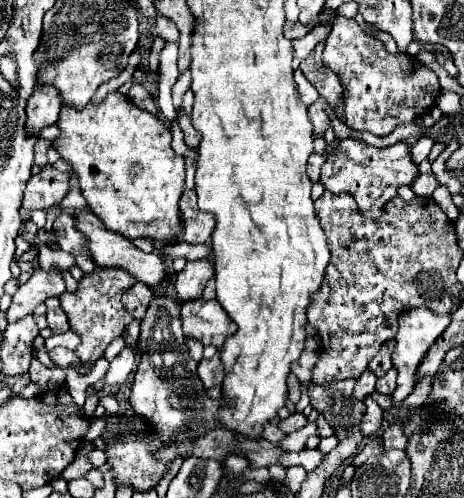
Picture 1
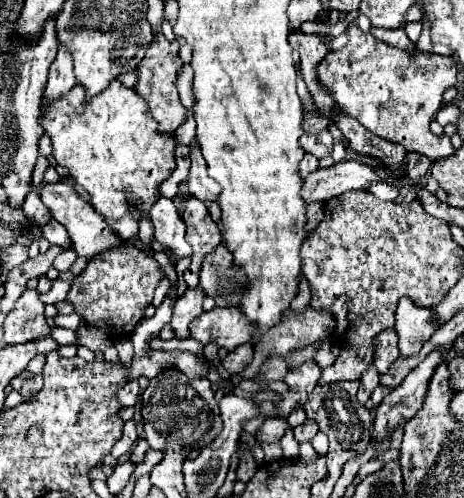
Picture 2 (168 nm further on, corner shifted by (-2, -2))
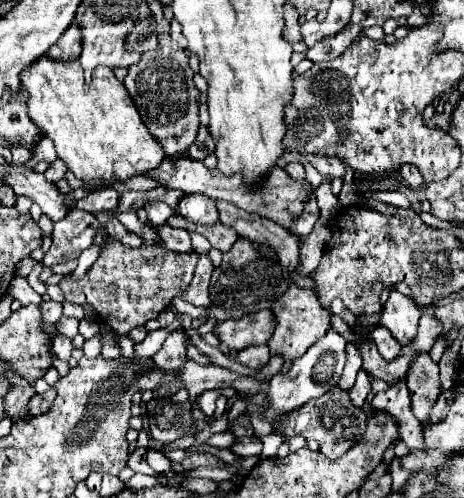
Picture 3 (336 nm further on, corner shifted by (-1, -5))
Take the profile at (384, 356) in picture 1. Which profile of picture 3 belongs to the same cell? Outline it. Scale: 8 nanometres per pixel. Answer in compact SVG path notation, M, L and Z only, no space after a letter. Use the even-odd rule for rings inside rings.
M376 326L374 330L370 330L370 336L374 338L378 352L384 356L384 360L394 360L400 352L400 344L394 340L394 336L390 336L390 332L382 326Z

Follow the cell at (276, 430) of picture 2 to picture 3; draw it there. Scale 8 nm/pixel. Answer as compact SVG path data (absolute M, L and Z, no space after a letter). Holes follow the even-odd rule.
M244 436L244 438L236 438L234 444L230 446L230 450L242 458L246 456L260 456L262 452L262 442L256 436Z

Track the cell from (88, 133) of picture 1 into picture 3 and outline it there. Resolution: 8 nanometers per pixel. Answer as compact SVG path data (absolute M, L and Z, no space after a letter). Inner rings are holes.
M40 56L20 76L22 90L28 94L26 106L32 122L54 140L58 156L66 166L96 192L102 182L128 180L154 170L164 160L162 146L150 136L124 84L106 66L98 66L86 84L78 62L56 62Z

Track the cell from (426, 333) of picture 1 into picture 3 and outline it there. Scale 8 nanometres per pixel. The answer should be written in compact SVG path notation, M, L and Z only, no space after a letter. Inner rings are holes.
M392 290L390 298L384 304L380 326L388 328L402 346L408 346L416 334L418 320L420 320L420 308L412 302L412 298L400 294L398 290Z

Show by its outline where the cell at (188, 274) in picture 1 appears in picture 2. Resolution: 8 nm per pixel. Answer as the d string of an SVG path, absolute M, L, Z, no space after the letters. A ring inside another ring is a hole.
M197 285L197 289L185 289L185 293L181 297L177 297L175 309L173 309L173 319L171 319L171 327L177 335L177 339L185 339L189 337L189 323L203 313L203 287Z

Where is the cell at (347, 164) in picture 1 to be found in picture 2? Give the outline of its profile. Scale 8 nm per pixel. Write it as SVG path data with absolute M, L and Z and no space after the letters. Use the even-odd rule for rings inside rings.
M341 161L305 177L301 197L307 203L329 201L345 191L367 191L369 185L377 181L381 181L381 177L375 167L359 161Z

